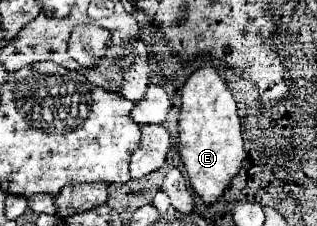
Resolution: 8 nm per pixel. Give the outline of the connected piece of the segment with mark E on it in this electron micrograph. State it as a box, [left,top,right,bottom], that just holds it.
[179,67,247,205]

